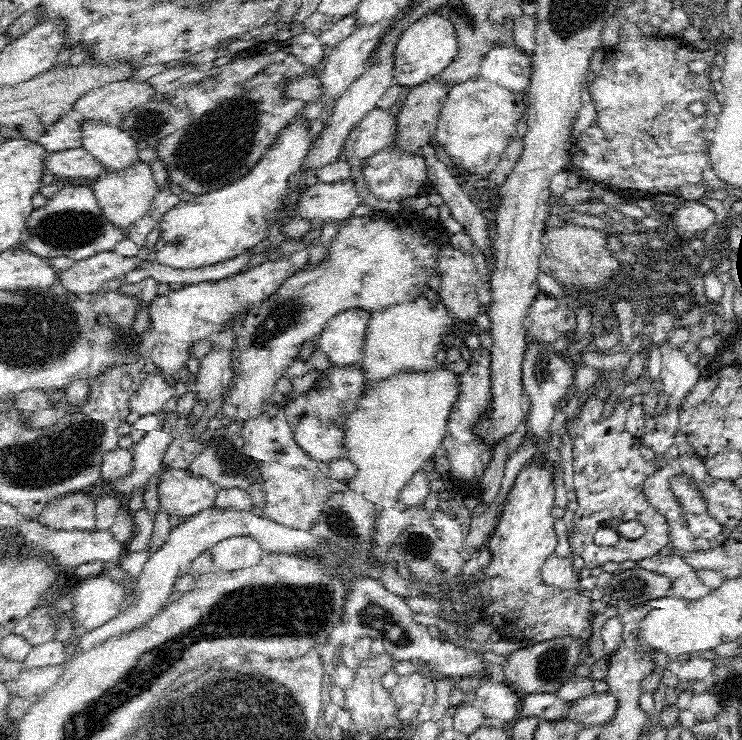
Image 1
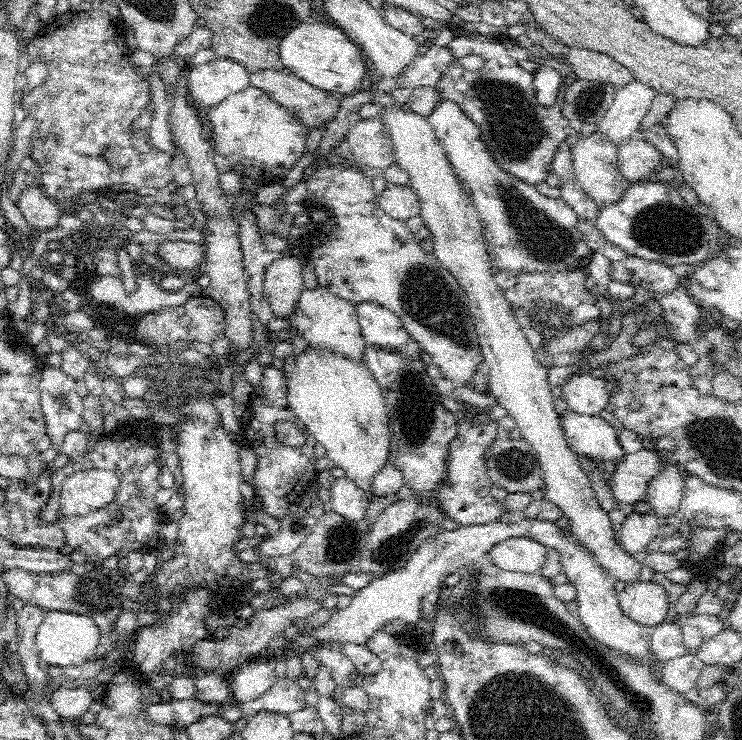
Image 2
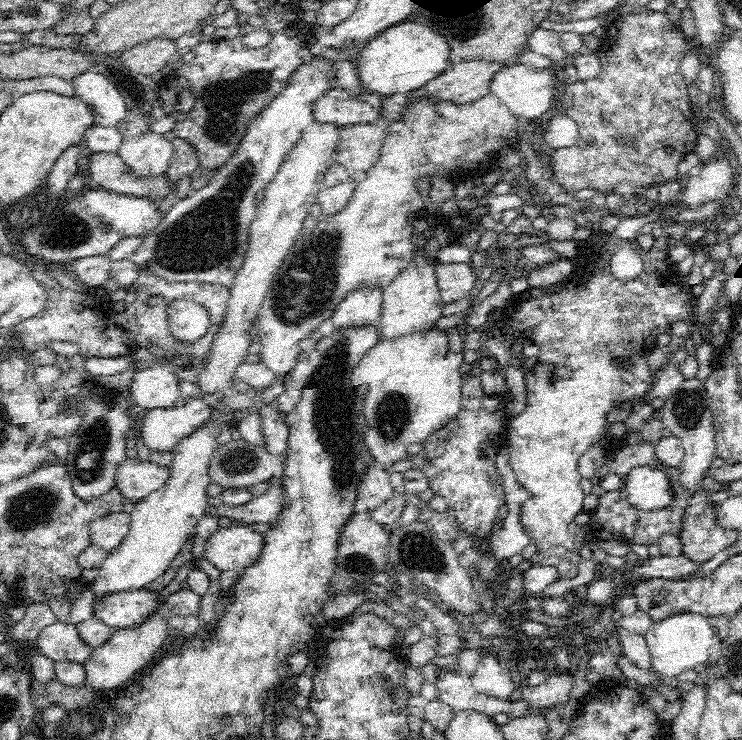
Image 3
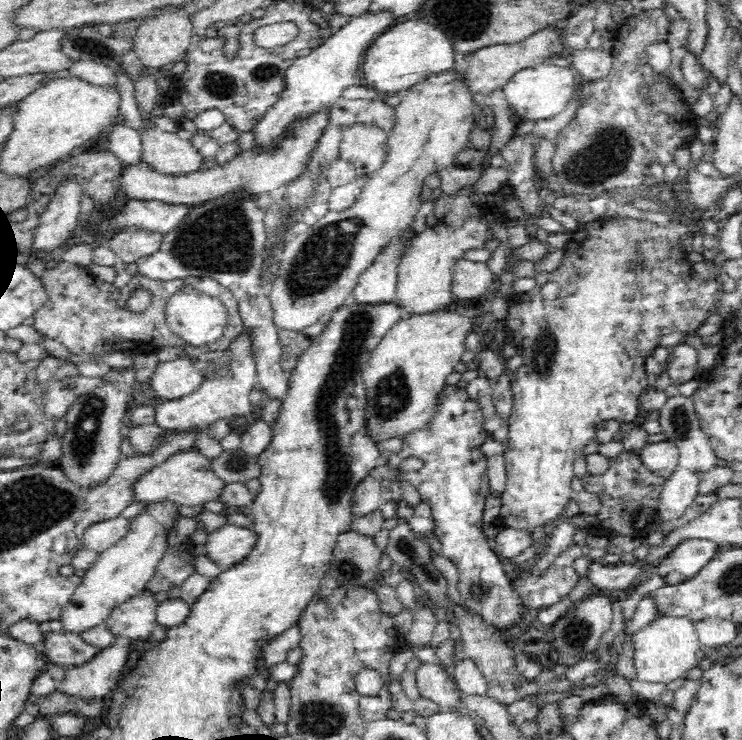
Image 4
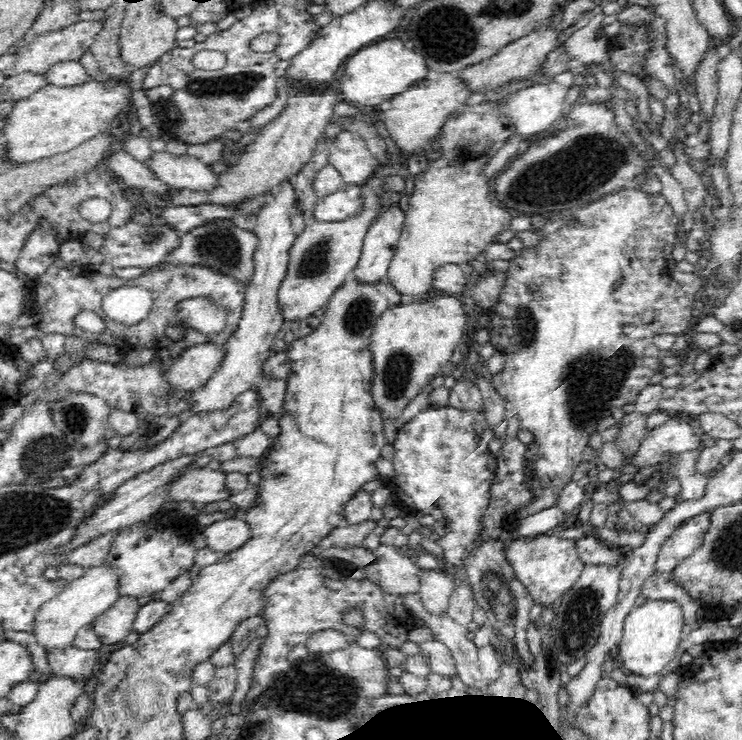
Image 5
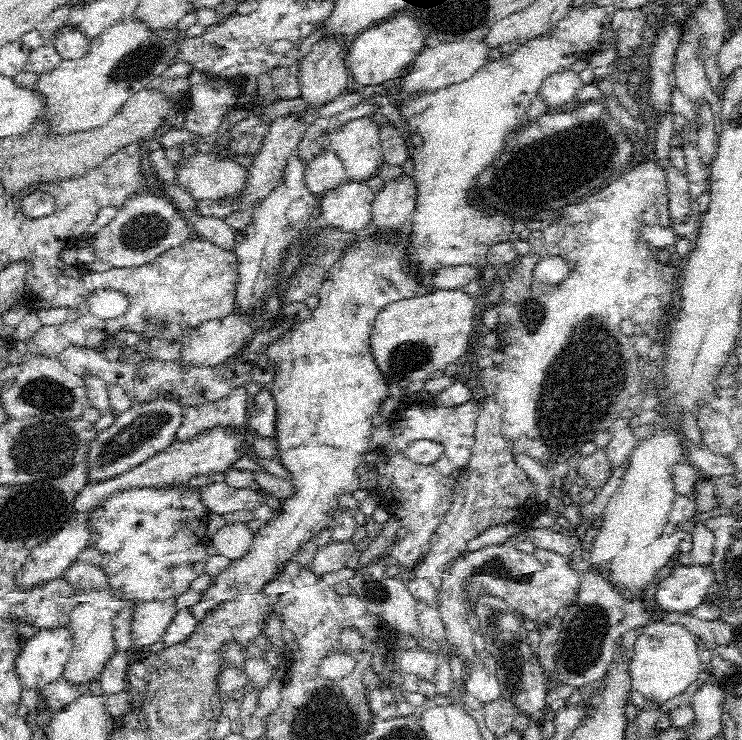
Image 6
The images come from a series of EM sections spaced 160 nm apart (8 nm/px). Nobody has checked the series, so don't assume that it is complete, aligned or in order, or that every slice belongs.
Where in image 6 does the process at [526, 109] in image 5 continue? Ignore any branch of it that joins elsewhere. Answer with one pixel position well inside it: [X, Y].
[558, 91]

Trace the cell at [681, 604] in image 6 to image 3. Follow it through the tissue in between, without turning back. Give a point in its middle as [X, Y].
[701, 540]

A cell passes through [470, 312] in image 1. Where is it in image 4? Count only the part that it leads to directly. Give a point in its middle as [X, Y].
[472, 281]

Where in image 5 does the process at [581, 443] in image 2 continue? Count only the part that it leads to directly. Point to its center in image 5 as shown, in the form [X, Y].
[283, 219]

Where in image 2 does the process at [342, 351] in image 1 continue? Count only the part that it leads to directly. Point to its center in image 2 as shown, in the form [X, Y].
[378, 326]

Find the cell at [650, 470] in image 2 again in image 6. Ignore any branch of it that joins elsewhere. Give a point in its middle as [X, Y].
[222, 499]

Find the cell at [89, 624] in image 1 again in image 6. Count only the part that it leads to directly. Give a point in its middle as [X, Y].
[152, 617]

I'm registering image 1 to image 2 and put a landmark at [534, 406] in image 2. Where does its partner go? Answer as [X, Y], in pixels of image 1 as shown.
[204, 395]

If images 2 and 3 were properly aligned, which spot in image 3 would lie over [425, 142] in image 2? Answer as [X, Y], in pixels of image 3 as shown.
[307, 144]

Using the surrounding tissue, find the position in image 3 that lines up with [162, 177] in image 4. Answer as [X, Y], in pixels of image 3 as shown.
[153, 179]

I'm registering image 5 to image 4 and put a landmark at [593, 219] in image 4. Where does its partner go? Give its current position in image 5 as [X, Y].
[573, 227]

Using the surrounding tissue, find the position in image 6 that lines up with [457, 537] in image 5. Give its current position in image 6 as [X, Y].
[429, 547]

